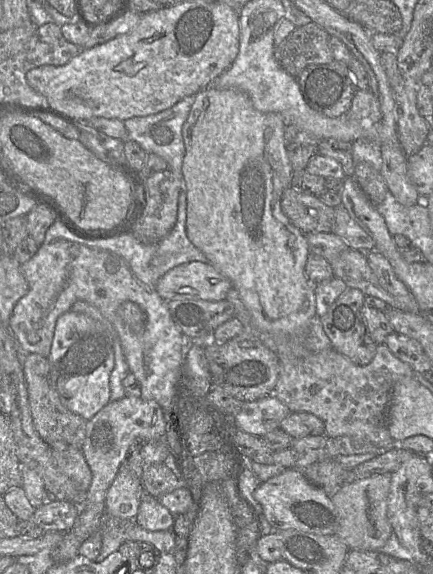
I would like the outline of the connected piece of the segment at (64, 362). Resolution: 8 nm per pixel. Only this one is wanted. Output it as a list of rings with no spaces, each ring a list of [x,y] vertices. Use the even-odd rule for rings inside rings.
[[[73,311],[60,315],[47,358],[51,386],[71,412],[89,420],[111,402],[109,377],[114,367],[114,351],[111,335],[101,323]]]

